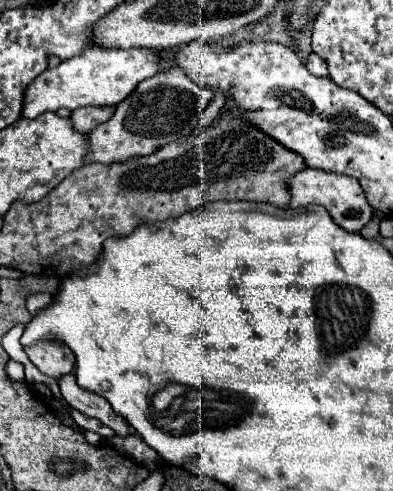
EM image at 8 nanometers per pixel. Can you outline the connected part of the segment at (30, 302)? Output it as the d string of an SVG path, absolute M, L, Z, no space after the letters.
M29 294L29 296L25 296L25 306L31 314L37 314L49 302L51 302L51 294Z

